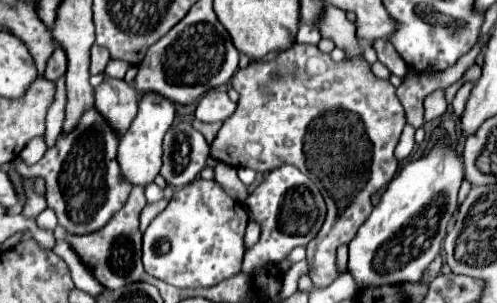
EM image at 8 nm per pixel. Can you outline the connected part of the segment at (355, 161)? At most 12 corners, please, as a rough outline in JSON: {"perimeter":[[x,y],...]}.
{"perimeter":[[314,45],[232,77],[240,101],[210,157],[294,165],[328,215],[306,261],[338,247],[398,171],[396,89],[362,55]]}

